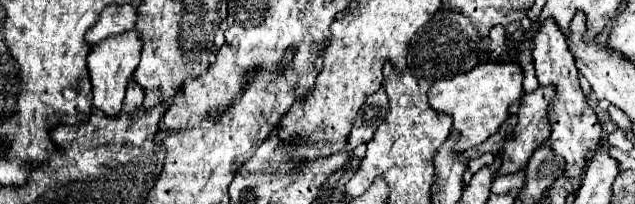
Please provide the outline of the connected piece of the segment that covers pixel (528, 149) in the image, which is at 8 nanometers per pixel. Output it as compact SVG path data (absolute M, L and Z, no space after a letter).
M537 88L535 92L523 96L523 104L519 108L519 122L503 148L499 150L501 166L497 174L515 174L525 168L531 154L541 146L543 140L549 138L549 120L547 120L547 106L555 96L553 88Z

